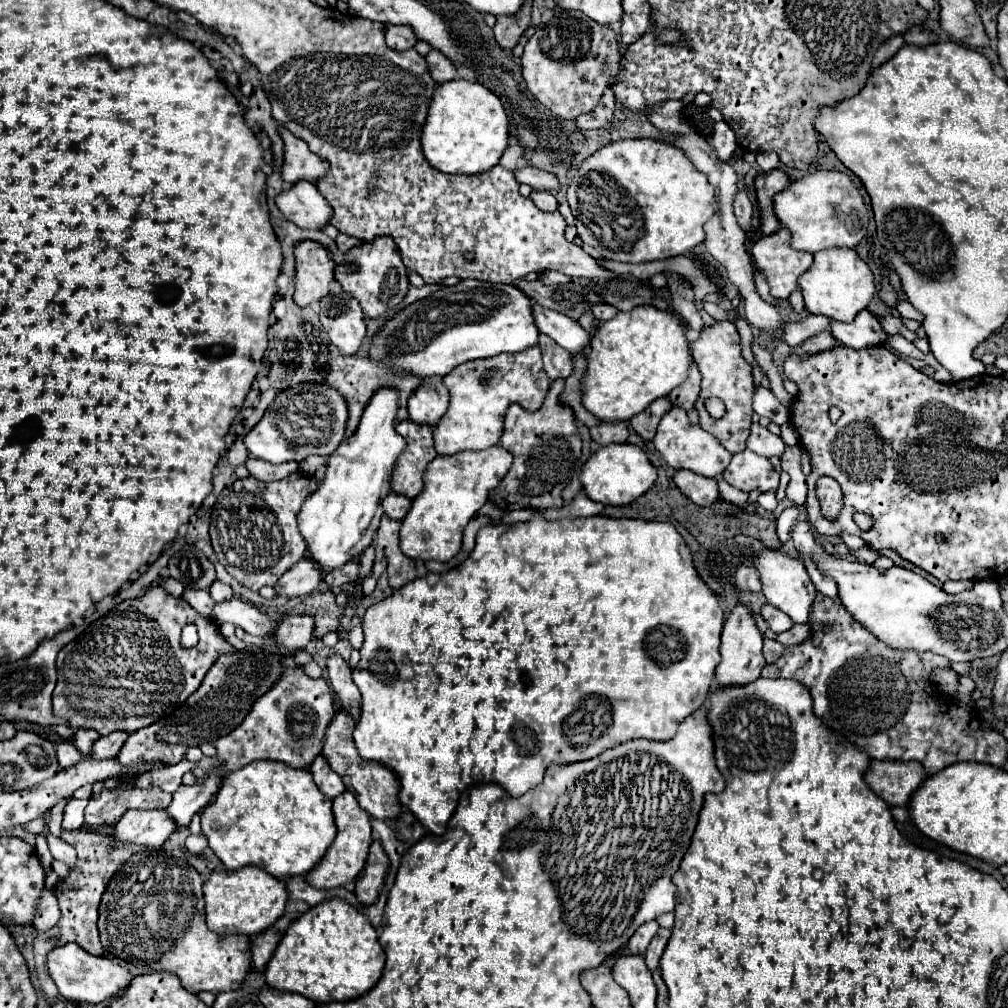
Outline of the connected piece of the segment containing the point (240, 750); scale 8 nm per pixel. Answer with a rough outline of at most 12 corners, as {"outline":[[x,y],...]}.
{"outline":[[286,668],[200,768],[308,768],[334,716],[324,678]]}

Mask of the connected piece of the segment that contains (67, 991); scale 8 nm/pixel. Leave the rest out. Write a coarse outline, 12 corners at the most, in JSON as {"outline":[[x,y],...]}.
{"outline":[[74,944],[48,954],[66,1000],[98,1004],[120,994],[130,970]]}

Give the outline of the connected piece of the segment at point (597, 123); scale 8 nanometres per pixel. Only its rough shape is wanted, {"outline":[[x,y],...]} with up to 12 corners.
{"outline":[[606,90],[598,106],[582,114],[580,130],[604,128],[614,114],[614,92]]}

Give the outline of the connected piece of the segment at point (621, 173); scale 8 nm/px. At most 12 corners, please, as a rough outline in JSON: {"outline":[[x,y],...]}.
{"outline":[[658,140],[576,170],[578,238],[638,264],[704,242],[714,188]]}

